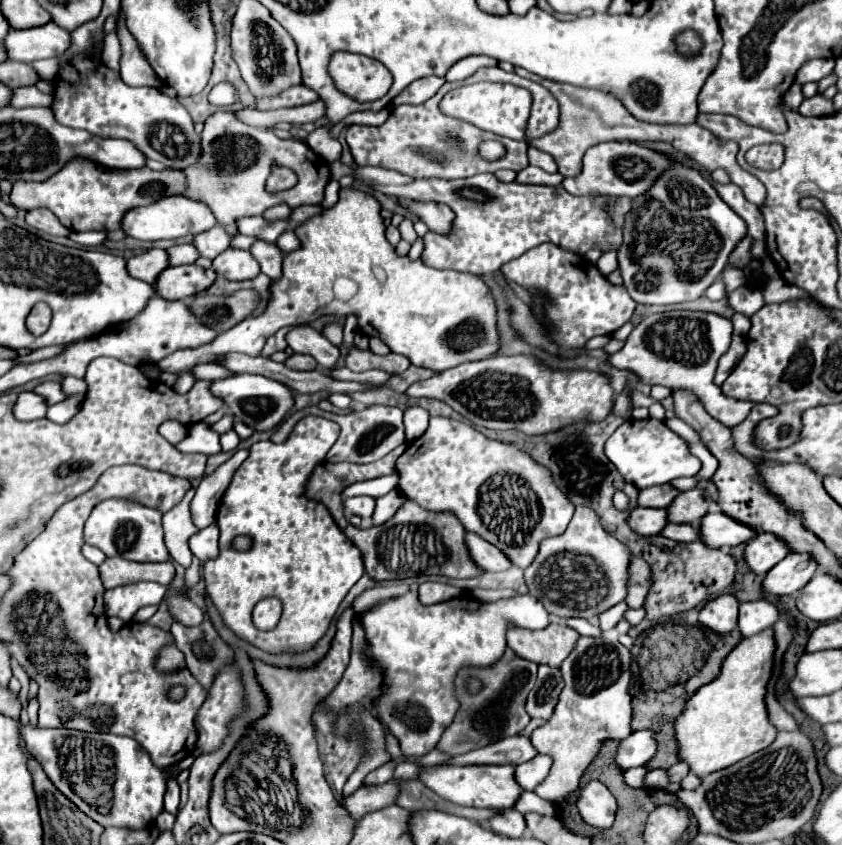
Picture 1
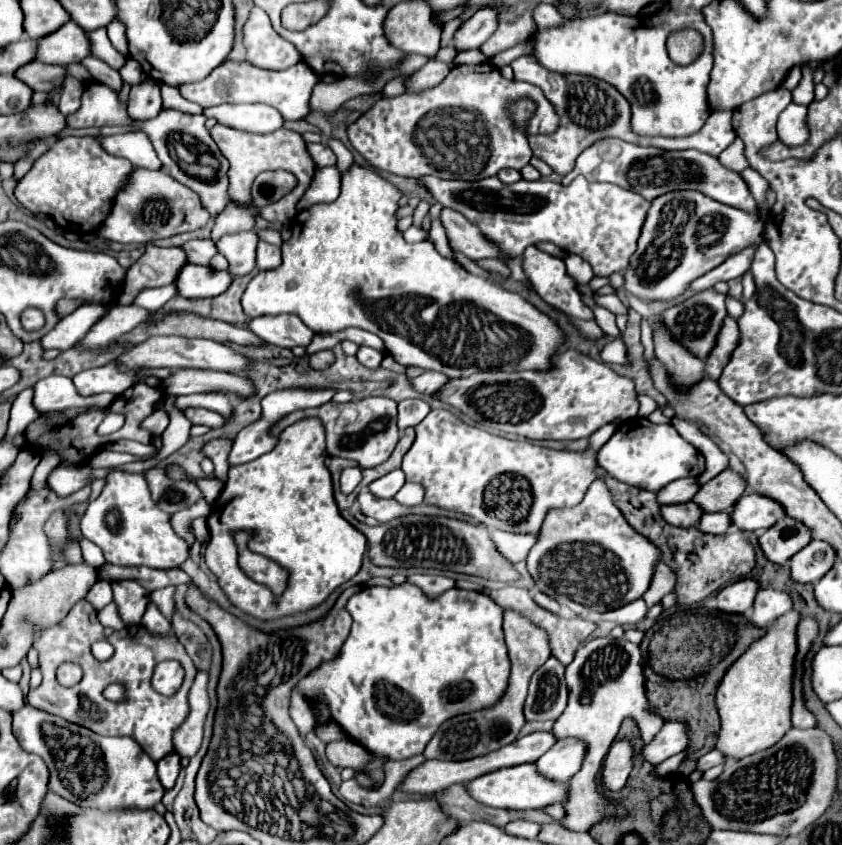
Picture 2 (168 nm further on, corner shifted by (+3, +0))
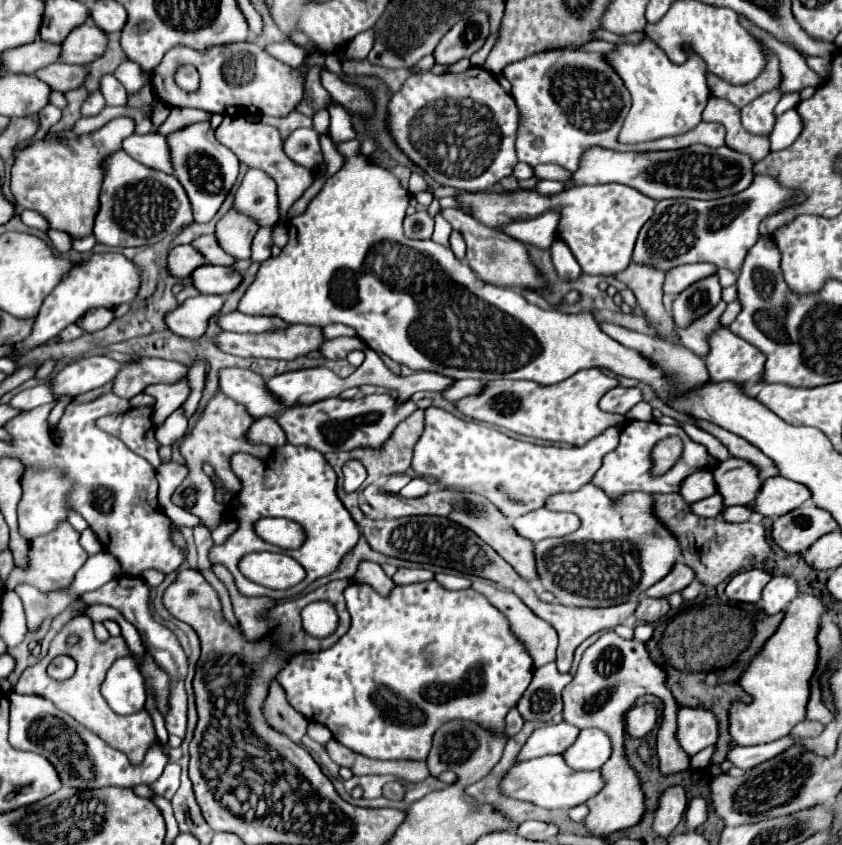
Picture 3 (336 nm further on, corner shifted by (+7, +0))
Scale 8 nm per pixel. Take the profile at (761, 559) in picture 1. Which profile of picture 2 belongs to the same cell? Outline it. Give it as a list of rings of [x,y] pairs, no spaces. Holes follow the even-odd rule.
[[[784,517],[760,535],[760,547],[764,555],[778,565],[788,565],[792,555],[804,549],[812,541],[812,531],[808,525],[794,517]]]

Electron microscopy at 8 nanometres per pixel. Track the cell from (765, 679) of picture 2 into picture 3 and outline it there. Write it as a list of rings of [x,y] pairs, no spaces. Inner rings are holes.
[[[798,595],[788,609],[776,633],[754,655],[750,665],[742,671],[738,685],[752,697],[752,703],[734,701],[728,711],[728,731],[736,745],[762,745],[786,737],[796,723],[806,717],[806,703],[810,697],[810,675],[816,669],[816,631],[824,607],[814,595]]]

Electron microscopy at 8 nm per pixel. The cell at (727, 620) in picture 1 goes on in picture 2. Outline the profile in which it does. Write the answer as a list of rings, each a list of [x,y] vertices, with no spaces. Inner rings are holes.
[[[740,579],[724,587],[716,595],[718,609],[724,613],[746,613],[752,607],[758,591],[760,591],[760,585],[756,579]]]

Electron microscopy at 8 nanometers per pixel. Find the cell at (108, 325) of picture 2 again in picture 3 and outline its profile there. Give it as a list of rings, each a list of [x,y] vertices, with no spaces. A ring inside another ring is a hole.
[[[198,295],[186,299],[178,305],[178,309],[174,309],[174,313],[166,315],[166,325],[176,335],[182,335],[186,339],[198,339],[204,333],[208,319],[222,307],[222,303],[222,295]]]

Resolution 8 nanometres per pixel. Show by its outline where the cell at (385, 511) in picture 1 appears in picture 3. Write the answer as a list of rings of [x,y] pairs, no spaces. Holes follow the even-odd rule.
[[[414,477],[414,479],[400,491],[400,495],[402,495],[402,497],[408,497],[408,499],[416,499],[416,497],[422,497],[424,493],[428,493],[428,489],[430,489],[430,485],[428,485],[426,479]]]

